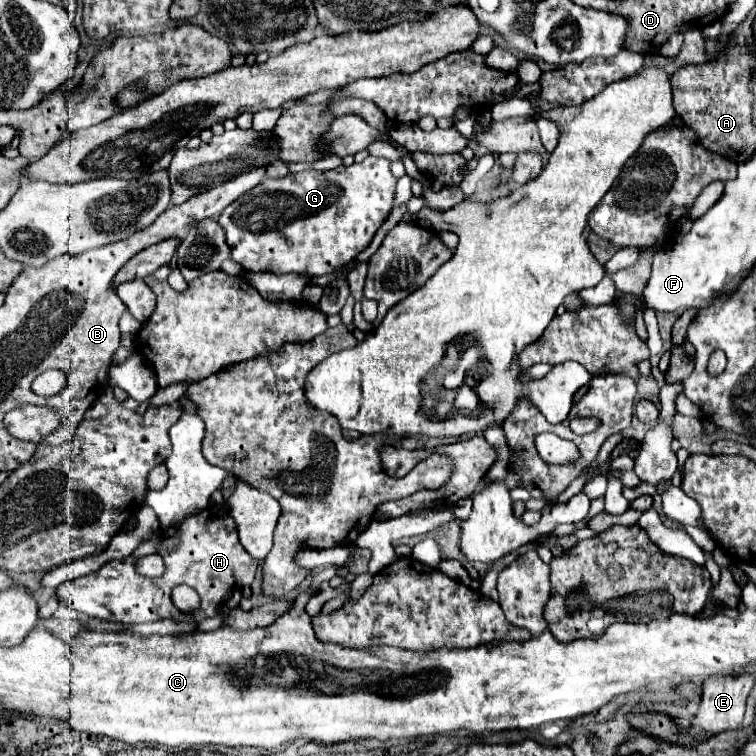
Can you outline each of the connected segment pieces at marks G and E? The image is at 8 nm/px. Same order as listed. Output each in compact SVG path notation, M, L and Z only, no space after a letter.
M366 156L362 162L350 166L338 166L334 170L304 170L298 174L286 174L282 178L266 178L250 192L234 200L218 218L226 228L226 240L232 250L232 258L248 272L274 272L274 274L308 274L322 276L334 272L338 266L352 262L362 250L366 250L388 218L394 196L396 178L390 172L388 158Z
M752 674L724 678L724 680L718 680L718 676L706 678L702 682L702 700L700 700L698 712L688 728L688 734L692 738L704 738L704 736L716 736L716 734L726 732L726 730L738 730L742 726L744 704L746 704L746 698L748 698L752 686L754 686Z

